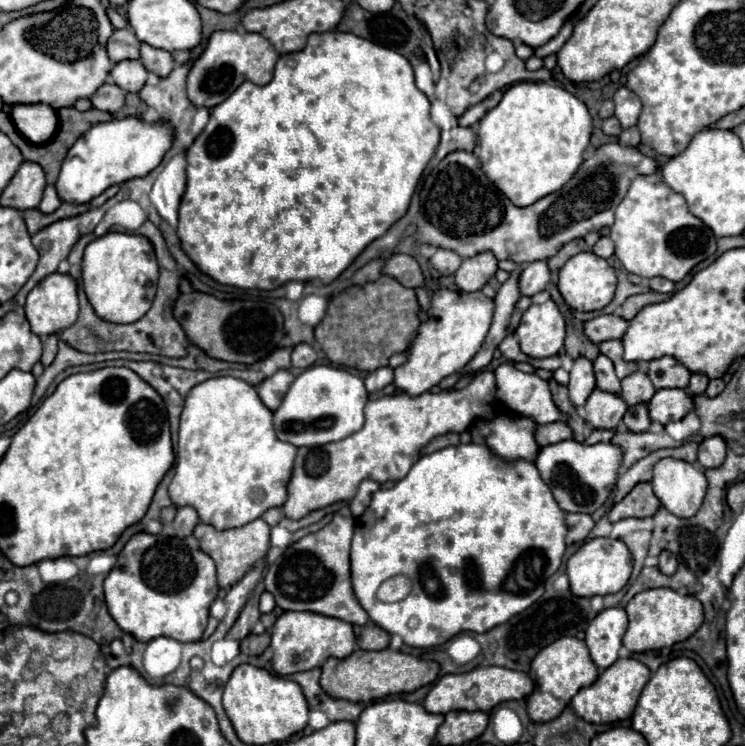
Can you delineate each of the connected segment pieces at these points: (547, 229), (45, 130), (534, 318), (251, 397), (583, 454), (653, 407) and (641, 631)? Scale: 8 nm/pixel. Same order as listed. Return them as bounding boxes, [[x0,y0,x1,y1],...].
[[418,144,660,264],[12,104,58,144],[514,300,566,358],[168,376,298,530],[536,440,624,514],[648,390,694,424],[624,588,704,652]]

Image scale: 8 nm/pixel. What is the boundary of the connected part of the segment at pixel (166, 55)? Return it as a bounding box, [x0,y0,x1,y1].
[140,44,176,78]

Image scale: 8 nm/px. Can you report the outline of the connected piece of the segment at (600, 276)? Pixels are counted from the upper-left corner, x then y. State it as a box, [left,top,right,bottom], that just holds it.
[558,252,616,312]

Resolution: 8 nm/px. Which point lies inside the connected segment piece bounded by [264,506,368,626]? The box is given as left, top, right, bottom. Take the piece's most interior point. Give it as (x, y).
(313, 575)

